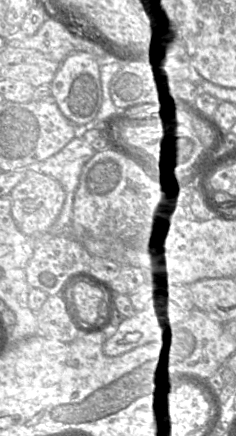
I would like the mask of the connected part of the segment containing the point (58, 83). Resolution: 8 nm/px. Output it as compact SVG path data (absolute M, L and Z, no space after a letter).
M86 52L69 54L61 63L50 84L51 97L60 112L75 126L91 123L97 116L103 101L100 64L97 58Z

